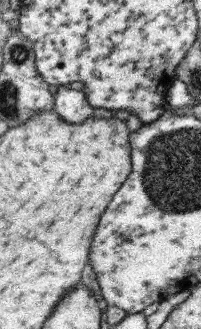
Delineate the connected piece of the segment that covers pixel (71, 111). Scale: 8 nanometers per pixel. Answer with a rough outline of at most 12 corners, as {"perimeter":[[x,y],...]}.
{"perimeter":[[58,85],[54,111],[79,124],[93,115],[83,91]]}

